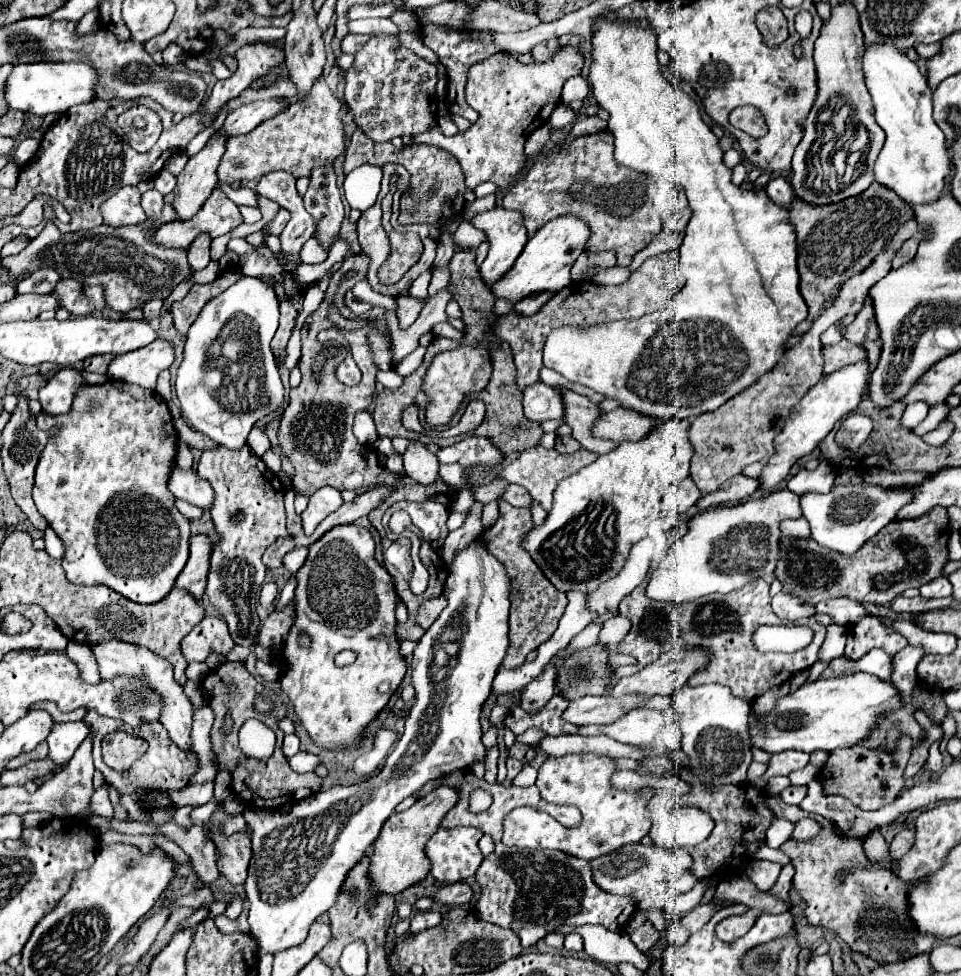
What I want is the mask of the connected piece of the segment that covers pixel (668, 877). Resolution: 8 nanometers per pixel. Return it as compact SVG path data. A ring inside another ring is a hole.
M628 844L610 854L594 858L590 862L594 882L600 888L604 888L606 892L612 892L612 894L632 892L638 908L650 908L650 906L660 908L660 906L664 906L664 902L668 898L674 898L674 896L680 896L680 894L692 890L698 882L698 878L692 872L692 864L694 864L694 860L686 850L682 850L682 848L666 850L656 844L652 844L652 846Z

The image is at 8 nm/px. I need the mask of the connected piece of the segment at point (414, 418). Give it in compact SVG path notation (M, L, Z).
M411 405L406 408L402 415L402 422L405 428L412 432L426 433L425 428L421 424L419 417L419 408L417 405Z

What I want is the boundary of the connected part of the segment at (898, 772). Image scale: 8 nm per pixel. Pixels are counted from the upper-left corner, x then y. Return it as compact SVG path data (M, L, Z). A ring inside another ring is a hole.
M902 734L898 738L898 744L894 750L886 750L882 746L878 748L866 748L866 746L854 746L854 748L842 748L830 752L826 764L820 768L818 780L822 780L822 788L828 792L828 796L846 796L850 802L864 810L876 810L886 804L890 804L904 788L904 768L910 760L912 752L912 738L908 734Z

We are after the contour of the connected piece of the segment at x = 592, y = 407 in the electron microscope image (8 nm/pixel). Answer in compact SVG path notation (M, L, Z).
M554 386L556 392L560 392L564 400L564 420L572 428L572 436L590 452L602 456L616 448L616 442L610 440L596 440L590 434L590 428L594 420L600 416L600 410L594 402L590 402L586 396L566 388L566 386Z

